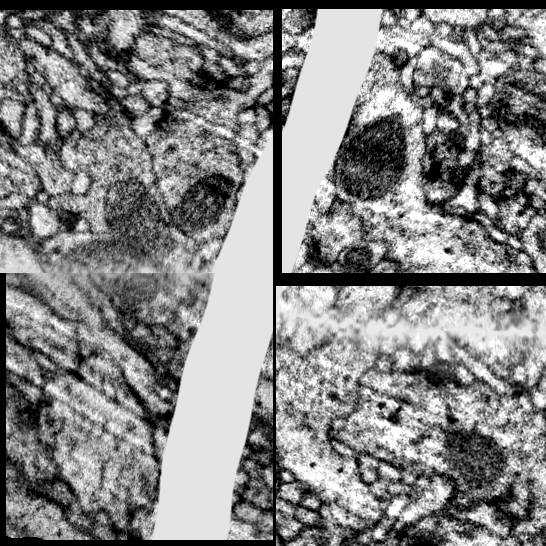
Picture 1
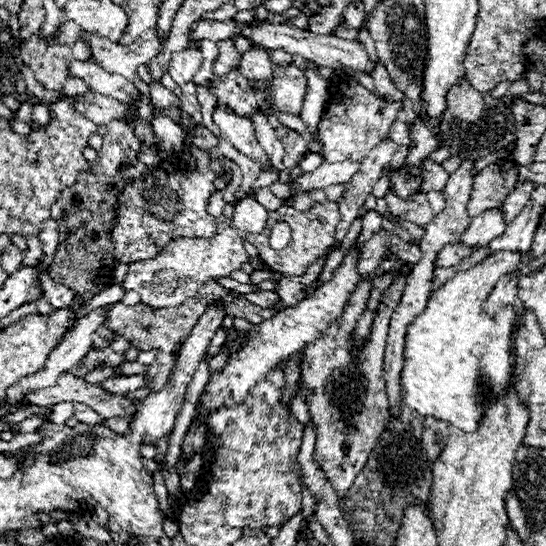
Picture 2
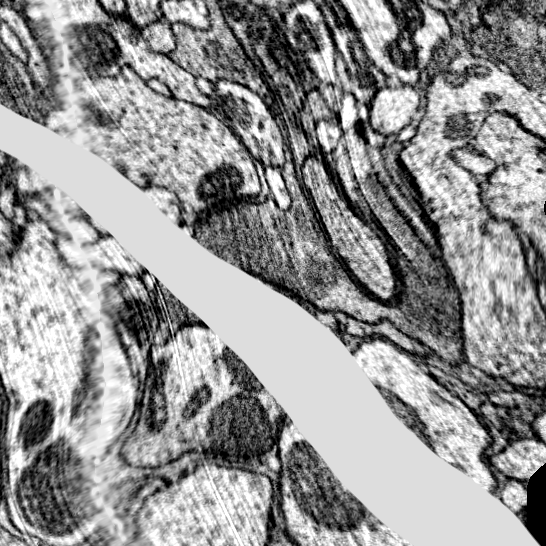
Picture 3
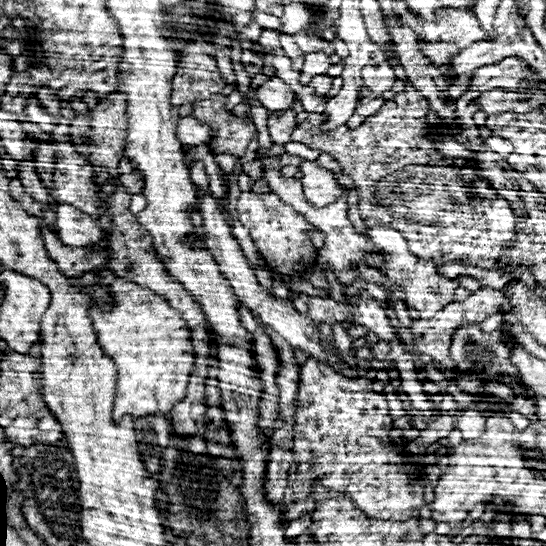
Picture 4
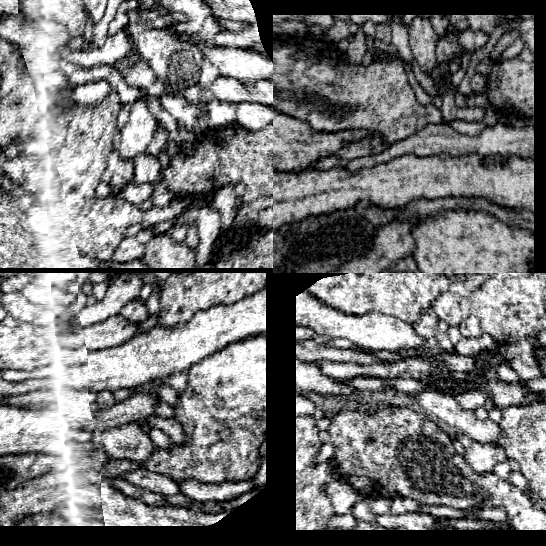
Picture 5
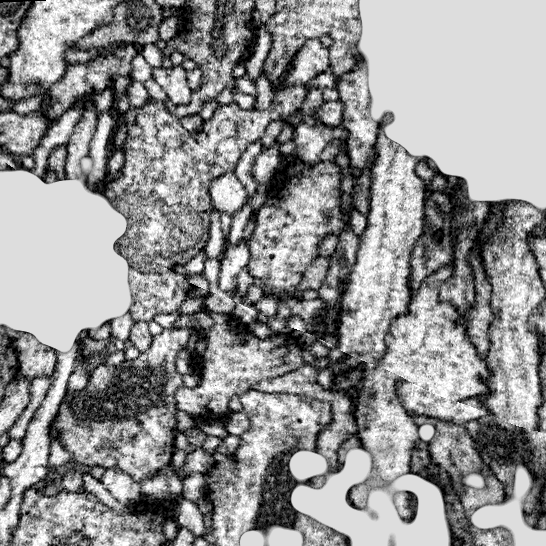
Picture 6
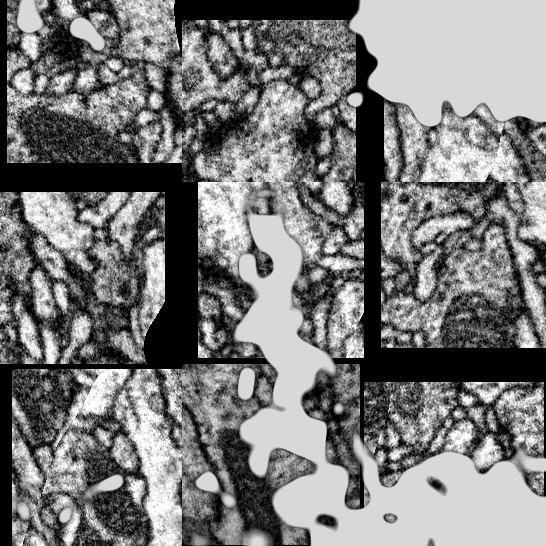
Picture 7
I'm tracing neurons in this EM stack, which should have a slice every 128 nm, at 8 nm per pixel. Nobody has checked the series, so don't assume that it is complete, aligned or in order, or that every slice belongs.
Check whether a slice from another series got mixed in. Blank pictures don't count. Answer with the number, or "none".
3

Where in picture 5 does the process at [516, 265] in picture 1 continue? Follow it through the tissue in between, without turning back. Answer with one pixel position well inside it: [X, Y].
[137, 135]

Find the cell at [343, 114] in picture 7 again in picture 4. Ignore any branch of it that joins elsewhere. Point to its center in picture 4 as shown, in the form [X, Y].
[433, 337]

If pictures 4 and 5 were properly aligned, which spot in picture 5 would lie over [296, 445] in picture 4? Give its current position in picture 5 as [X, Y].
[365, 146]

